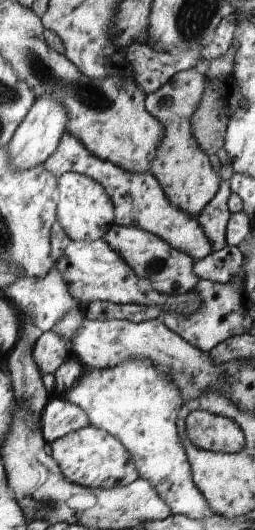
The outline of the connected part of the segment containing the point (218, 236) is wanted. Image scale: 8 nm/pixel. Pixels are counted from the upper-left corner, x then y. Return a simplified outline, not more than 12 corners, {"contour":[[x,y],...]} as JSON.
{"contour":[[228,182],[215,197],[198,217],[213,252],[226,244],[231,215]]}

